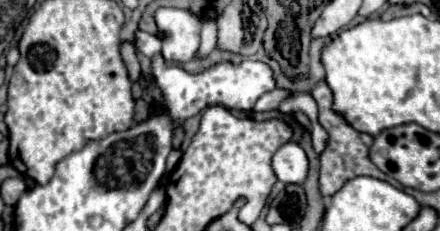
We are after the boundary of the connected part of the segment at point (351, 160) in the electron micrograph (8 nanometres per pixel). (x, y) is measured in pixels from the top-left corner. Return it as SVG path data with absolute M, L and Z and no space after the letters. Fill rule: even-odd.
M318 81L318 85L314 87L312 91L316 103L318 103L318 109L320 109L320 125L328 131L328 145L326 149L322 151L320 155L320 193L322 195L328 195L332 197L336 191L340 191L340 187L354 179L354 177L360 177L360 175L370 175L370 177L376 177L376 179L382 179L394 187L402 187L396 179L388 177L386 173L382 173L368 157L368 151L370 151L370 145L374 141L372 135L368 133L360 133L356 131L354 127L350 127L348 123L344 123L344 117L342 115L336 115L336 111L332 111L332 91L328 91L328 85L322 81Z

